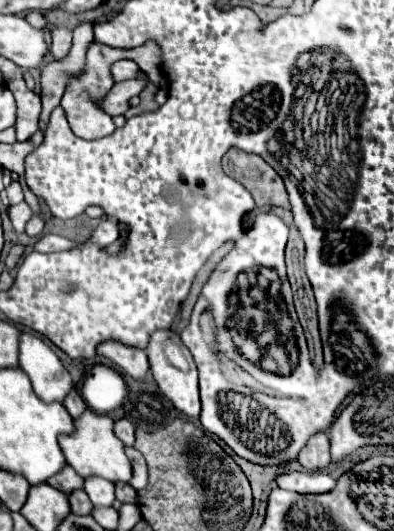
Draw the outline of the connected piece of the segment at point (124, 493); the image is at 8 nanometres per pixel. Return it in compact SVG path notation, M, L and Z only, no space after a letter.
M118 483L116 485L116 499L122 501L122 503L136 503L138 501L138 495L136 495L136 491L130 485Z

